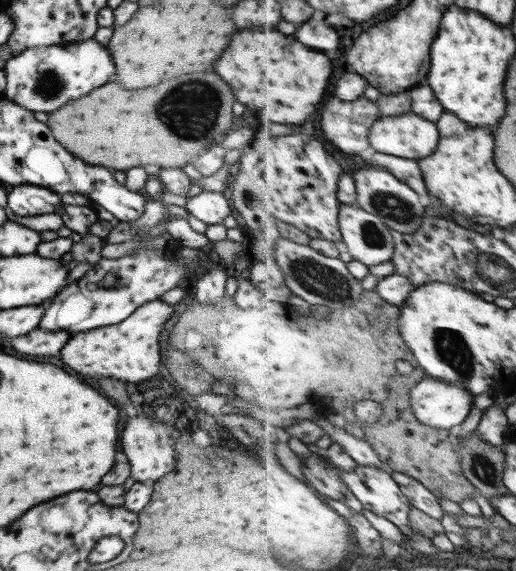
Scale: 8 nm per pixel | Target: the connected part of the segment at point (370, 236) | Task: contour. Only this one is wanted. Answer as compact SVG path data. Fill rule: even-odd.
M341 203L339 224L344 237L342 248L348 250L354 260L367 266L394 260L394 237L388 226L373 212L368 212L356 204Z

